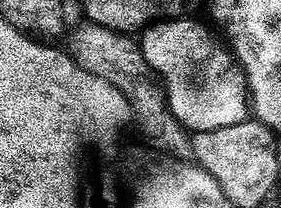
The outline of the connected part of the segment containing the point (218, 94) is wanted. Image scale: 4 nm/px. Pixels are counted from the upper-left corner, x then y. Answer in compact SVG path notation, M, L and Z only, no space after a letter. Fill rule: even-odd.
M161 19L147 26L139 38L146 63L162 82L166 108L192 133L234 127L234 123L249 120L248 84L235 56L211 28L184 20L188 19Z

